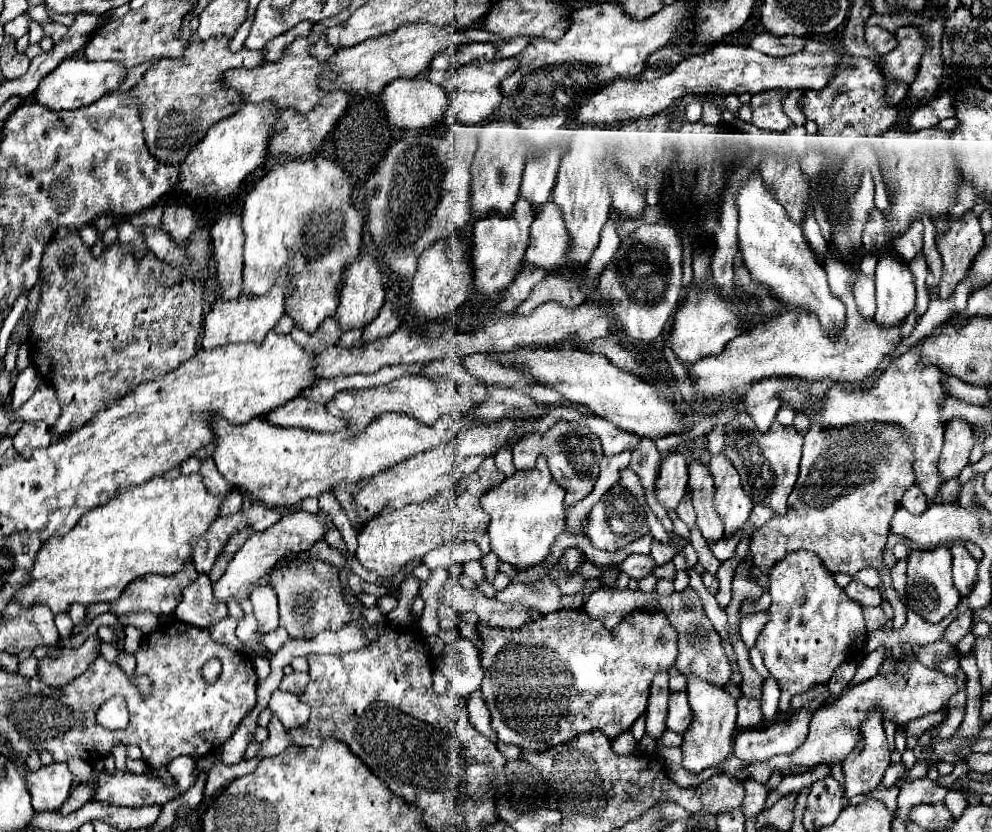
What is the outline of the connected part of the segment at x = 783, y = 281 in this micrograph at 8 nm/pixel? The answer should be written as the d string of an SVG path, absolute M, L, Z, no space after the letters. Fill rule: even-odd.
M758 170L748 174L748 178L738 188L734 202L738 208L738 248L752 280L768 286L780 302L792 306L798 304L796 308L814 312L826 332L838 332L844 324L846 308L830 294L826 272L816 262L816 256L804 238L802 226L790 220L784 206L762 182Z

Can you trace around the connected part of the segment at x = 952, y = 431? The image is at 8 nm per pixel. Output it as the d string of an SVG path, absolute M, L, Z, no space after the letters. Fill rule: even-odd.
M950 420L944 434L944 448L940 456L940 472L944 480L950 480L960 474L960 470L968 464L970 450L974 446L974 430L966 420Z

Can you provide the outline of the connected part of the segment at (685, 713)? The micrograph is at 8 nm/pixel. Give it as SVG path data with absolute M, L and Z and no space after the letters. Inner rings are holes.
M670 692L666 728L676 734L684 734L686 728L690 726L690 716L692 716L692 712L688 706L686 692Z

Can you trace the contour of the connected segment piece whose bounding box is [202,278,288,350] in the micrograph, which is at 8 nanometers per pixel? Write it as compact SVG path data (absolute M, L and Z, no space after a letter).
M278 278L276 284L272 286L272 290L262 294L262 296L250 298L250 296L240 292L240 296L236 300L226 300L226 298L216 300L212 310L204 318L202 348L212 350L212 348L218 348L218 346L238 344L238 342L256 342L256 344L262 342L266 338L266 332L272 330L278 324L278 320L282 318L286 296L288 296L286 282Z

